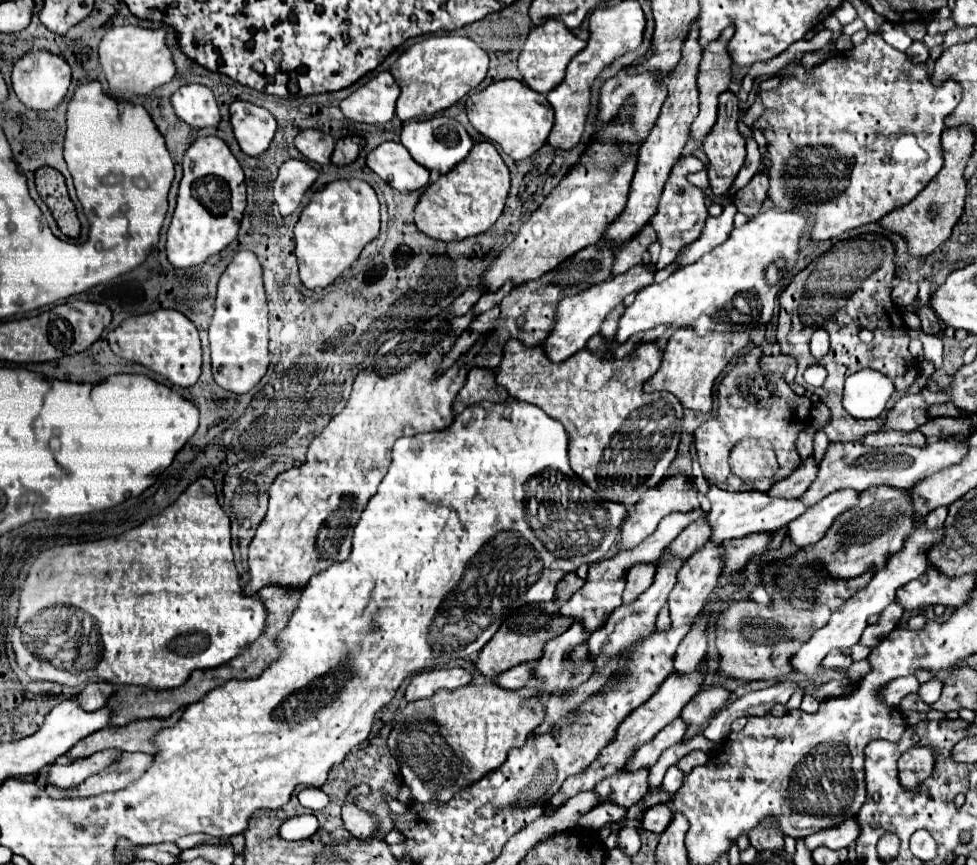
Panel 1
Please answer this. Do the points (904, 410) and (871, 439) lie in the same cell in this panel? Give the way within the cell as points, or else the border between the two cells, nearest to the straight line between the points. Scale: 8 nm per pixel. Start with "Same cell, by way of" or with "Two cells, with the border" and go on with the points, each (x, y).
Two cells, with the border (887, 428), (900, 431), (909, 431)

